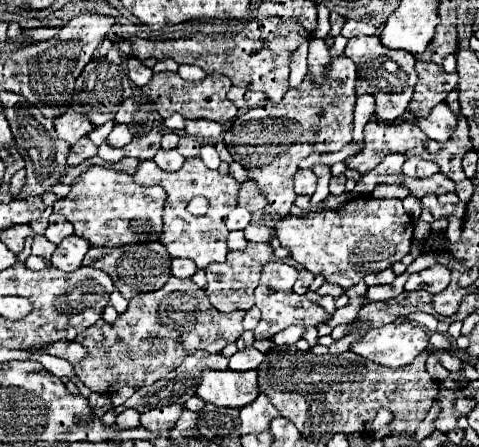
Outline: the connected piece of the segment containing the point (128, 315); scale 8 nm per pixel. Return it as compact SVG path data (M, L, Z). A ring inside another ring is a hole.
M171 276L163 288L135 294L127 312L119 314L113 324L99 320L83 330L75 342L85 346L87 356L73 368L81 382L93 392L111 394L123 386L143 388L167 376L183 362L187 354L195 350L219 354L227 344L241 336L243 316L245 312L239 310L231 314L215 310L205 290L199 288L191 278L181 280Z

